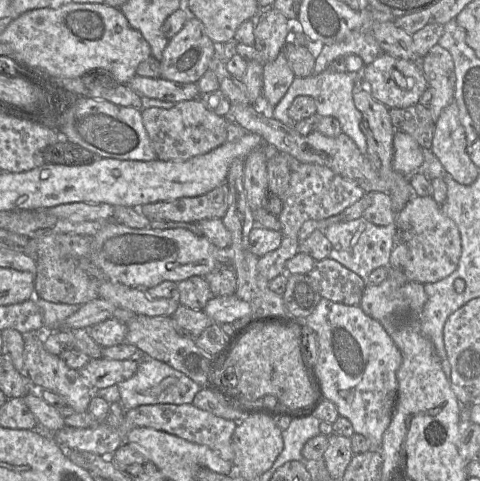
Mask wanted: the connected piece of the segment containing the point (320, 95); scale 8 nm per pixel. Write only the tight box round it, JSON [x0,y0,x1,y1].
[269,69,367,155]

